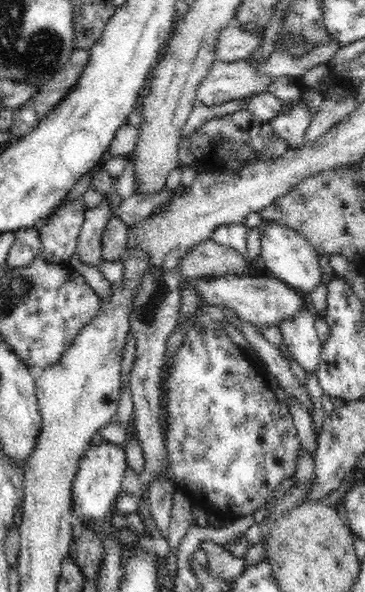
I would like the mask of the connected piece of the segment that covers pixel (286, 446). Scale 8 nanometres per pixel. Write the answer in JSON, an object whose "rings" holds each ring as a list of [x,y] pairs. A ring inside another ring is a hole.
{"rings":[[[207,315],[187,318],[183,327],[183,342],[177,354],[164,363],[167,372],[162,374],[165,380],[161,380],[159,390],[159,398],[163,399],[161,406],[165,405],[167,411],[164,439],[171,476],[193,507],[222,522],[232,522],[253,515],[267,503],[267,497],[296,471],[302,446],[287,403],[275,397],[268,380],[257,374],[259,365],[231,341],[225,329]]]}

